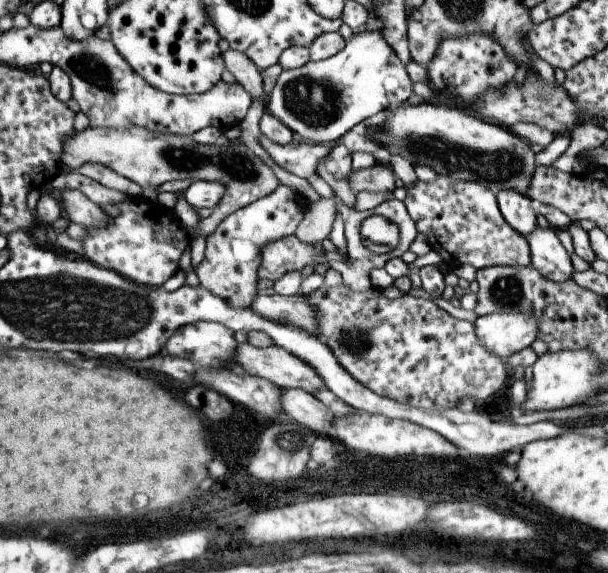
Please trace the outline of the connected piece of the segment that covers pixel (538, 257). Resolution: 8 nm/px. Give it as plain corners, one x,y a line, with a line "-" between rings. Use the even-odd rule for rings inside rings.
552,227
538,229
525,237
529,243
532,266
534,269
556,283
572,280
574,267
571,255
564,249
558,232

